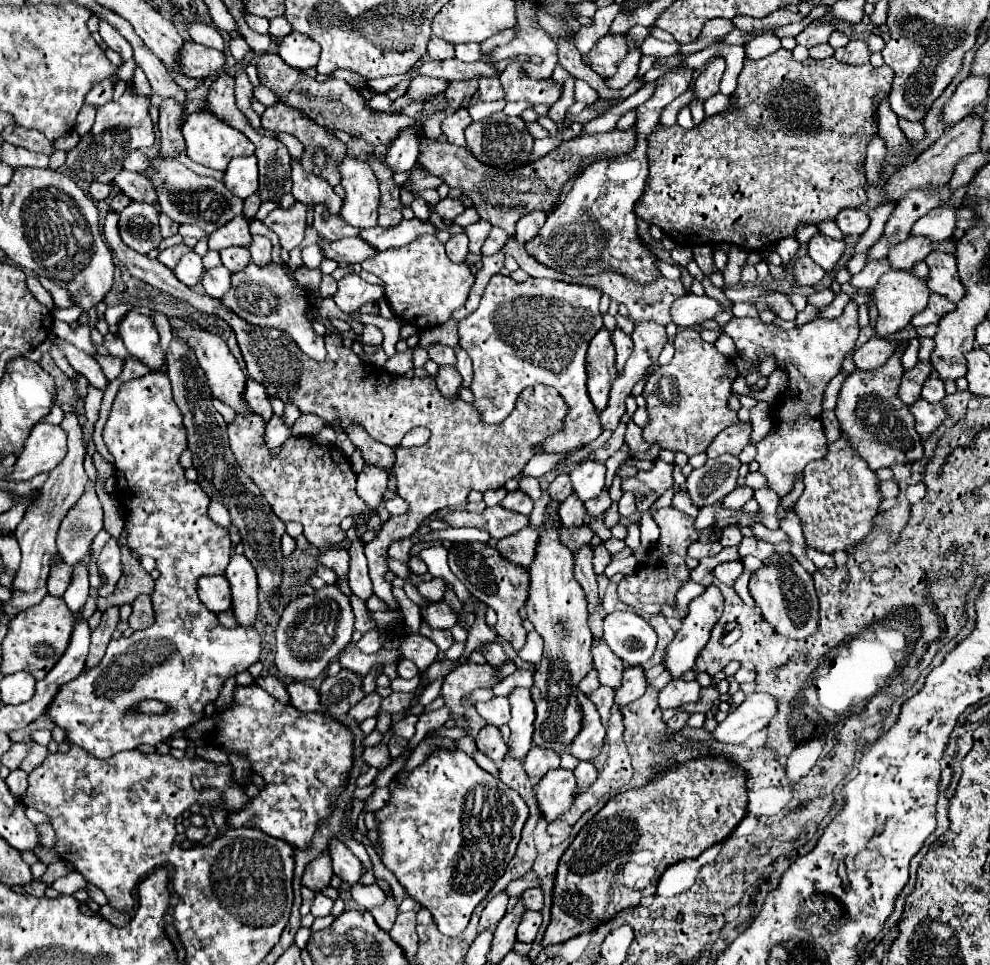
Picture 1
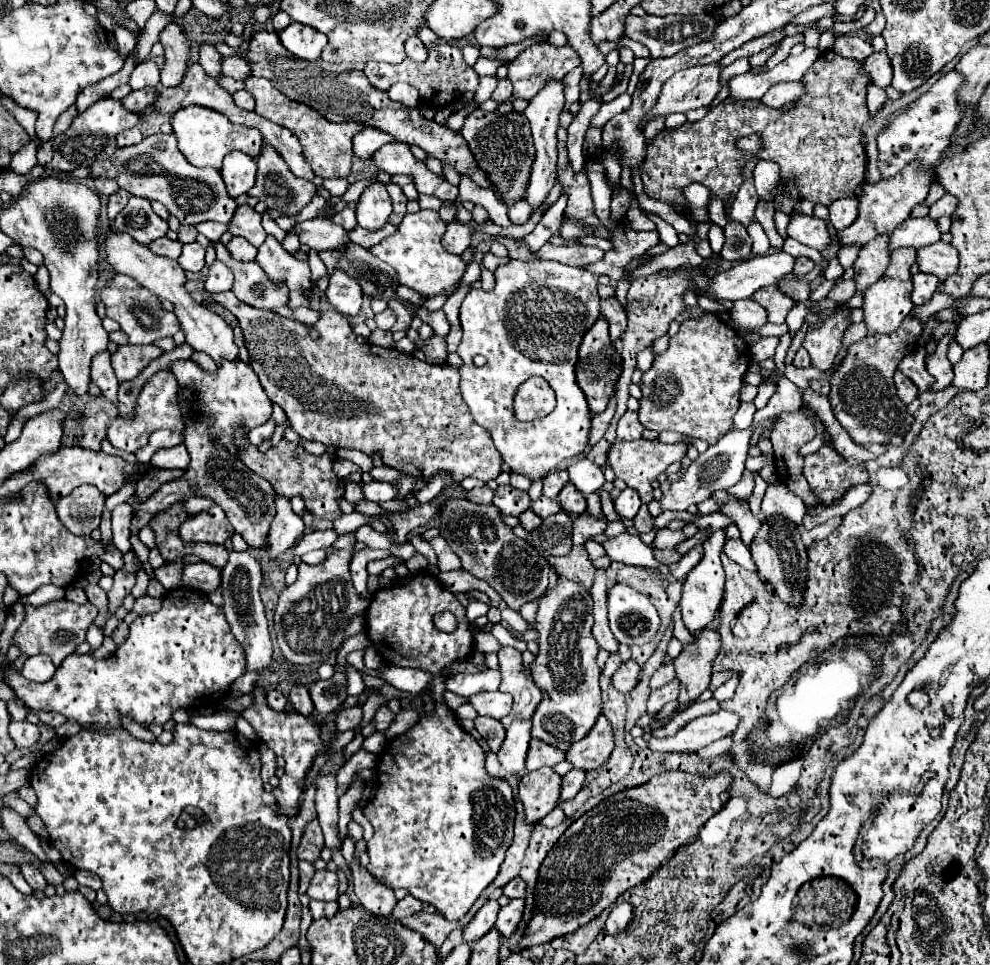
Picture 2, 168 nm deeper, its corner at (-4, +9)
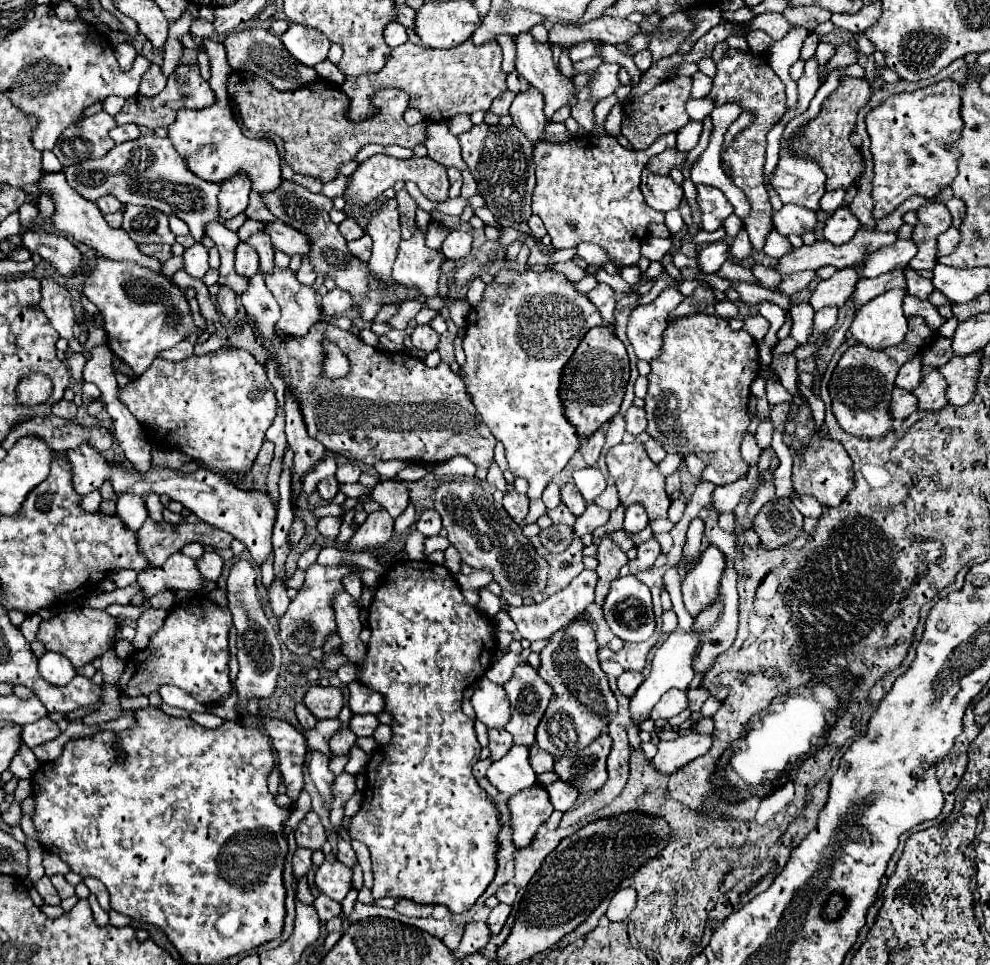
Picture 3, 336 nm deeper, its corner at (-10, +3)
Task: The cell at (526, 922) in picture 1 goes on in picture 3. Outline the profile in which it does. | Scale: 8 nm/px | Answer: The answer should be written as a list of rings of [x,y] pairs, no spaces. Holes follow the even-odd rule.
[[[499,903],[495,909],[491,909],[491,913],[489,913],[489,917],[487,917],[485,923],[487,923],[487,927],[491,929],[493,935],[497,935],[501,931],[501,927],[503,927],[509,911],[511,911],[511,907],[505,905],[505,903]]]

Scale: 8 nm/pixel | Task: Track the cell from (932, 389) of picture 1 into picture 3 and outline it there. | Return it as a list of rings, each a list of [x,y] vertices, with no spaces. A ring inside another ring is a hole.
[[[917,355],[899,369],[895,385],[905,391],[913,391],[919,383],[921,383],[921,357]]]

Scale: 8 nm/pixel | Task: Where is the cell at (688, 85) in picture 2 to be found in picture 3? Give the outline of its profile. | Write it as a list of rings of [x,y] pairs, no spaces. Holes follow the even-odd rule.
[[[677,77],[671,81],[663,81],[645,95],[631,97],[631,101],[623,107],[621,133],[629,139],[633,149],[637,151],[647,149],[657,137],[667,133],[677,133],[681,127],[687,125],[689,117],[685,111],[685,101],[689,99],[689,91],[691,91],[691,77]]]

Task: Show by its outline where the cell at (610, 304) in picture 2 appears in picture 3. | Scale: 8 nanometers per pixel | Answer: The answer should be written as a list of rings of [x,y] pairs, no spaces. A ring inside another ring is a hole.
[[[597,283],[595,289],[591,289],[587,293],[587,297],[589,297],[589,301],[593,301],[593,305],[601,313],[603,321],[613,323],[613,311],[615,311],[615,295],[613,295],[613,289],[609,285],[605,285],[605,283]]]

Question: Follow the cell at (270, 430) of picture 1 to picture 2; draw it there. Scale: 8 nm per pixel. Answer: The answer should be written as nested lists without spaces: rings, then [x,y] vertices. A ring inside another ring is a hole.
[[[269,419],[265,425],[259,425],[259,427],[255,427],[255,429],[249,431],[249,441],[251,441],[253,445],[259,445],[261,441],[271,439],[273,431],[275,431],[275,421]]]

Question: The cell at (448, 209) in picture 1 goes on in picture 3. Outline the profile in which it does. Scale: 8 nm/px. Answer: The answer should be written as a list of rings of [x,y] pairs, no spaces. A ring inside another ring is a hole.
[[[373,155],[367,161],[363,161],[349,177],[349,183],[345,189],[345,199],[351,199],[355,205],[365,207],[371,201],[377,201],[397,181],[415,181],[419,191],[431,201],[449,199],[449,179],[447,179],[447,171],[443,165],[437,165],[437,161],[431,161],[431,157],[397,159],[397,157],[389,157],[389,155]]]

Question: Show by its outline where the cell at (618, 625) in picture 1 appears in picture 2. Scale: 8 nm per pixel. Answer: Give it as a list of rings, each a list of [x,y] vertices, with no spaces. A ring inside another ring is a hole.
[[[613,585],[607,595],[609,627],[623,645],[645,645],[659,631],[659,615],[651,601],[627,585]]]

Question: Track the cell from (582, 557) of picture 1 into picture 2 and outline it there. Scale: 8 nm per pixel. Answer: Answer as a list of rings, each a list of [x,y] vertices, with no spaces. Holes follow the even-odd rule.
[[[587,513],[575,517],[575,523],[573,523],[573,545],[583,545],[587,543],[589,539],[601,535],[607,527],[607,521],[599,521],[599,519],[593,519],[589,517]]]

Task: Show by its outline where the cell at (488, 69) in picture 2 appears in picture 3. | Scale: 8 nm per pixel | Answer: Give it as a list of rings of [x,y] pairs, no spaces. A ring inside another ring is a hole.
[[[519,33],[513,37],[513,43],[515,43],[515,49],[517,49],[517,71],[535,87],[543,93],[545,97],[545,117],[551,117],[559,107],[567,105],[567,99],[573,95],[573,83],[561,75],[557,69],[555,69],[555,63],[553,63],[553,51],[551,47],[545,43],[539,43],[535,41],[529,33]]]

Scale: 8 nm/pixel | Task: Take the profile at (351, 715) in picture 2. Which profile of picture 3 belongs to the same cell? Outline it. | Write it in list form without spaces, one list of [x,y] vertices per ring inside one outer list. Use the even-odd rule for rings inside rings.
[[[343,729],[339,733],[335,733],[329,741],[329,749],[331,749],[331,755],[347,755],[349,749],[355,745],[355,733],[351,729]]]

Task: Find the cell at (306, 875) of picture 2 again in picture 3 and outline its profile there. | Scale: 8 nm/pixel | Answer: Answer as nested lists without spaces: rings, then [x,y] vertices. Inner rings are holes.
[[[297,847],[295,855],[293,855],[293,871],[297,873],[297,879],[307,875],[309,867],[311,867],[311,851],[303,849],[303,847]]]

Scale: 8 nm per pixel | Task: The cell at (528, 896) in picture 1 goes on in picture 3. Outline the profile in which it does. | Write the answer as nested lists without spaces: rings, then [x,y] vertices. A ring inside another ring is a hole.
[[[505,883],[505,885],[501,885],[501,887],[497,889],[497,893],[495,893],[495,897],[497,897],[501,903],[507,903],[507,905],[513,905],[515,895],[517,895],[517,889],[515,889],[513,883]]]

